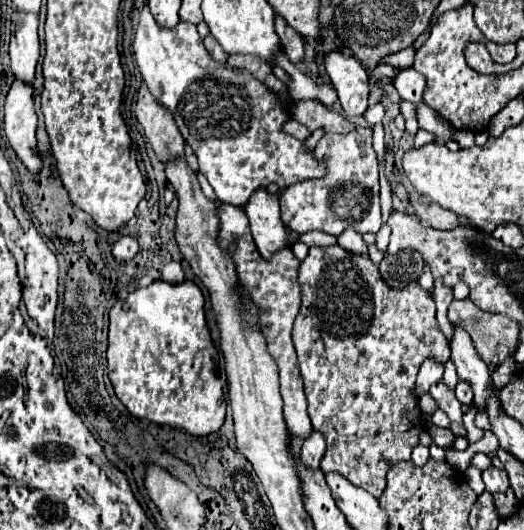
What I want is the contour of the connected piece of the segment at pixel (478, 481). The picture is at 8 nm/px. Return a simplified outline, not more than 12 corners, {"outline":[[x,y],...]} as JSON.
{"outline":[[474,465],[466,469],[468,485],[474,493],[484,491],[482,471]]}

